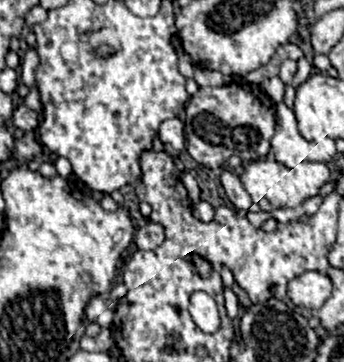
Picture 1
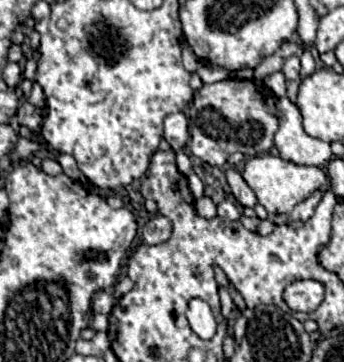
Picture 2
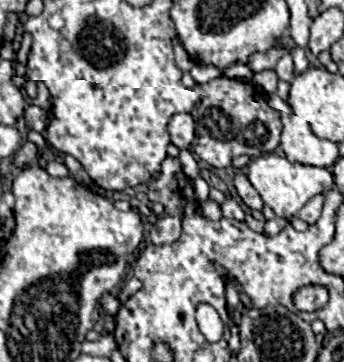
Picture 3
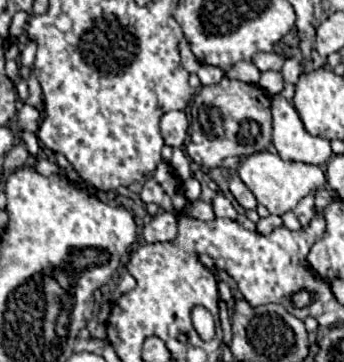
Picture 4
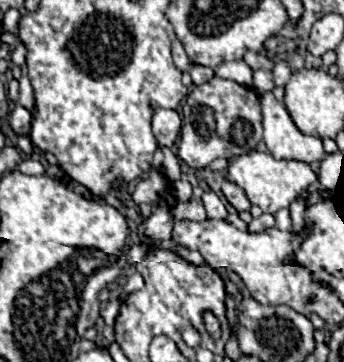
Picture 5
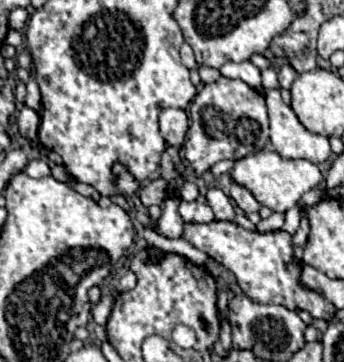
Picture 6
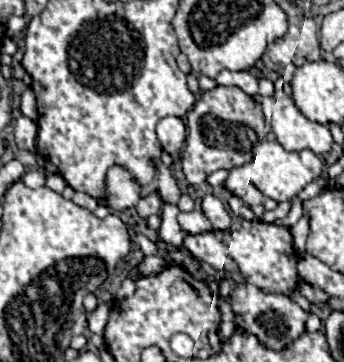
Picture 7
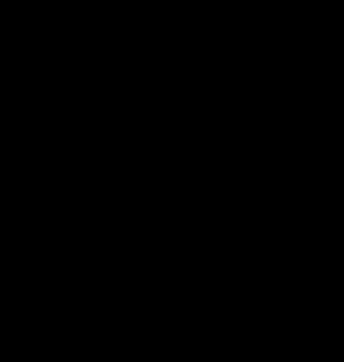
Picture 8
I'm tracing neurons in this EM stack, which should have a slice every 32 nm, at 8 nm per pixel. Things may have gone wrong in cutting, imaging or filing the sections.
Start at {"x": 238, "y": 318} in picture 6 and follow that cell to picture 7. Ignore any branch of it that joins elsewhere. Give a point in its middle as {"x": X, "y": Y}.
{"x": 278, "y": 320}

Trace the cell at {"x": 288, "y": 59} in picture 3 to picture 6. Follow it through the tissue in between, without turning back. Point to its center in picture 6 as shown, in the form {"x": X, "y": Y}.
{"x": 288, "y": 74}

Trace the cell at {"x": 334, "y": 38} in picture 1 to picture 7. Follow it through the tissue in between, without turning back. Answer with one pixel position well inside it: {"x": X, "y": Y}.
{"x": 339, "y": 26}

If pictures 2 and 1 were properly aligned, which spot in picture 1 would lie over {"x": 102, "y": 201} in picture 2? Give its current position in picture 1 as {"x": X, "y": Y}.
{"x": 97, "y": 206}

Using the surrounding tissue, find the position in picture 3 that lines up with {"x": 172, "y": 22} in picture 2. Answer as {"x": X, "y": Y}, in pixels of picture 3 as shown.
{"x": 165, "y": 21}

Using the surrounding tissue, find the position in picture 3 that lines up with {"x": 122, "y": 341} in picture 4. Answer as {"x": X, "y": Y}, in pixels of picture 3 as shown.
{"x": 129, "y": 342}

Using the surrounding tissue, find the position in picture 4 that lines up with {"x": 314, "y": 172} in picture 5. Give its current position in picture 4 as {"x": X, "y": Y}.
{"x": 322, "y": 172}

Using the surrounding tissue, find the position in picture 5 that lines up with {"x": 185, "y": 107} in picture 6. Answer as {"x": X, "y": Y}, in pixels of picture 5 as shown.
{"x": 177, "y": 107}

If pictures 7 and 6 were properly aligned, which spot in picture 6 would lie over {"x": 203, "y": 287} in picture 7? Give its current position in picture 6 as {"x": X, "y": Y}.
{"x": 206, "y": 278}

